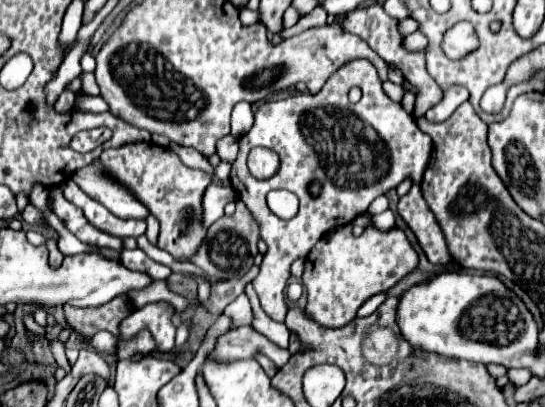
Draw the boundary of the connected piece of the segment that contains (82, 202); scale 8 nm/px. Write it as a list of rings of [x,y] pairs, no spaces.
[[[66,179],[62,183],[62,189],[64,189],[64,197],[70,203],[74,203],[76,207],[80,207],[84,211],[84,217],[96,229],[106,231],[108,235],[114,235],[114,237],[138,237],[138,235],[144,235],[146,221],[120,219],[120,217],[112,215],[102,203],[96,203],[92,197],[84,195],[84,191],[80,191],[80,187],[72,179]]]

